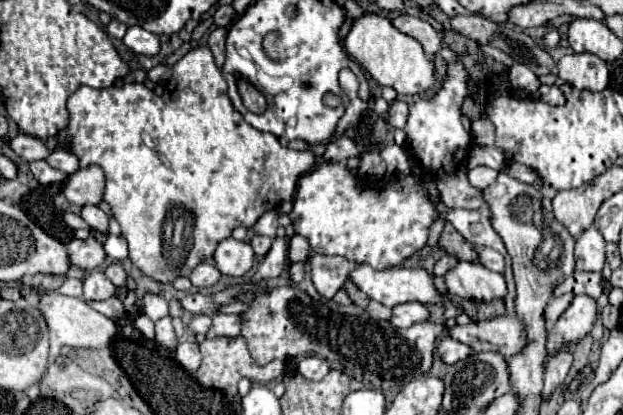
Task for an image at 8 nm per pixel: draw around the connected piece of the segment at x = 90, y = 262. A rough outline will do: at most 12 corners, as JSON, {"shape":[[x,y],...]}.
{"shape":[[72,239],[68,261],[78,269],[96,269],[104,247],[94,239]]}

